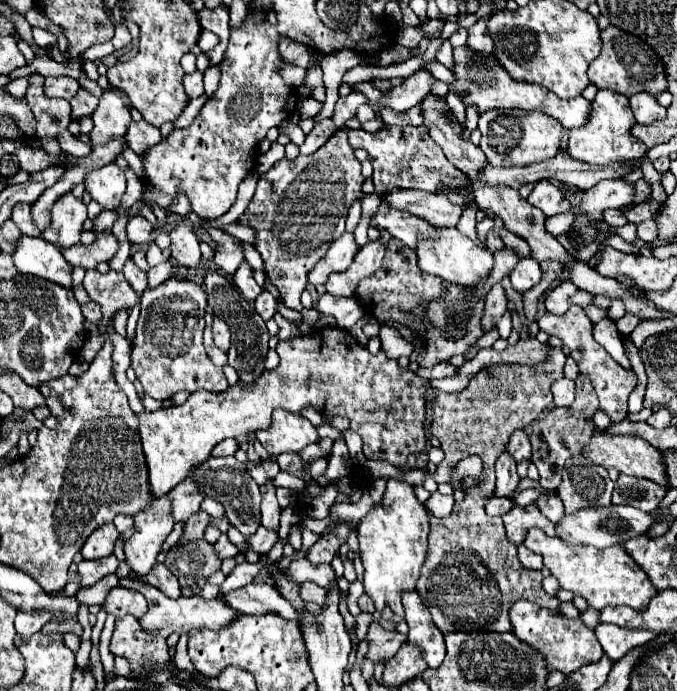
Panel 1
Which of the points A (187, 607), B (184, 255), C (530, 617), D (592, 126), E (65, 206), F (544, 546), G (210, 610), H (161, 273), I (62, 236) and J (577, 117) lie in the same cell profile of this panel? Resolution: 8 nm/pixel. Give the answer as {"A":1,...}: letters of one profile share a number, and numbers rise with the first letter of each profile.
{"A":1,"B":2,"C":3,"D":4,"E":5,"F":6,"G":1,"H":7,"I":5,"J":8}

